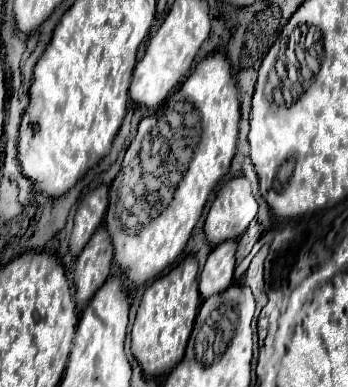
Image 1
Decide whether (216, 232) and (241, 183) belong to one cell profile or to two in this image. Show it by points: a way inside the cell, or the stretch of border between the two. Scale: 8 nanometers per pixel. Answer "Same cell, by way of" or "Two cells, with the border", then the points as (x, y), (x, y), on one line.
Same cell, by way of (214, 232), (211, 225), (230, 217)

